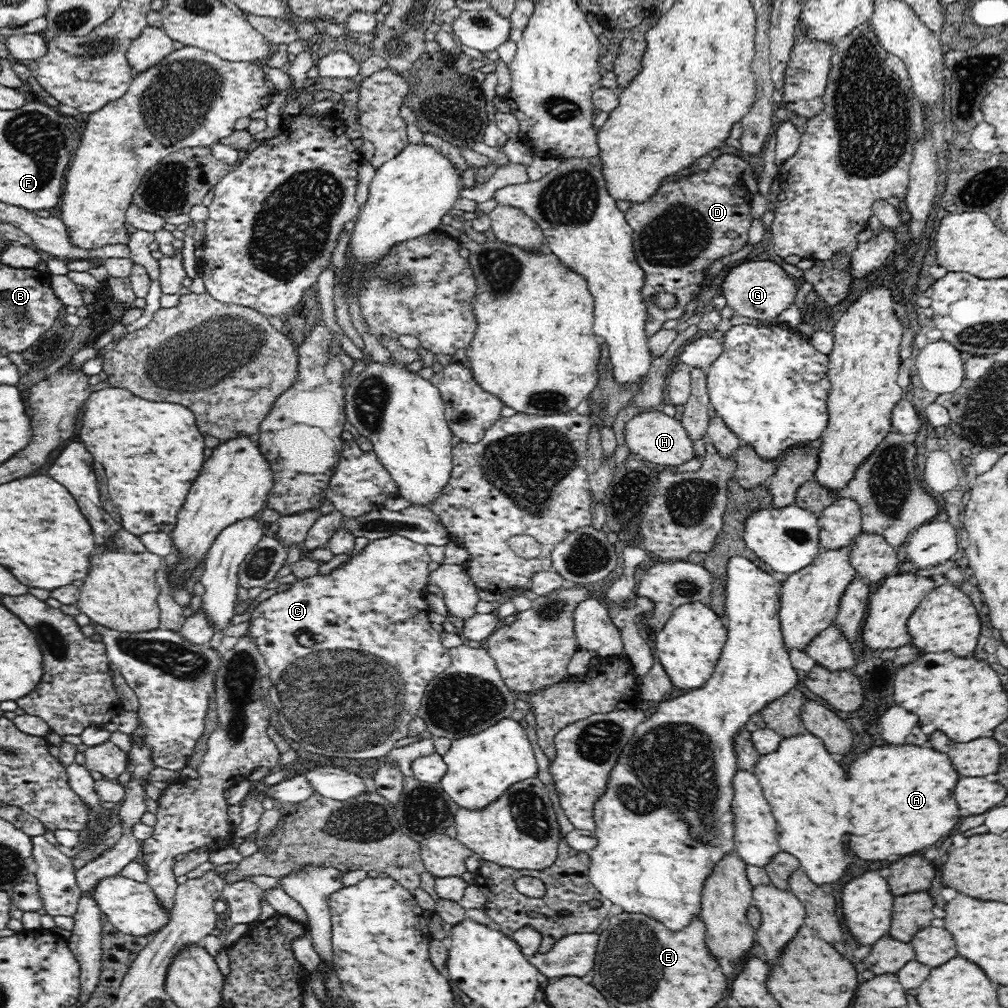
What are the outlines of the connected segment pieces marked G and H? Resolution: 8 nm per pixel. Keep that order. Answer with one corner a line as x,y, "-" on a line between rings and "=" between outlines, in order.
743,261
743,263
737,263
735,267
728,271
721,284
721,294
726,298
727,305
732,308
734,314
771,323
794,303
794,296
799,290
796,283
796,279
786,273
774,261
=
643,411
635,415
632,420
626,422
624,438
630,453
635,454
639,459
664,468
678,467
695,458
693,440
689,437
688,432
676,418
670,418
662,411

